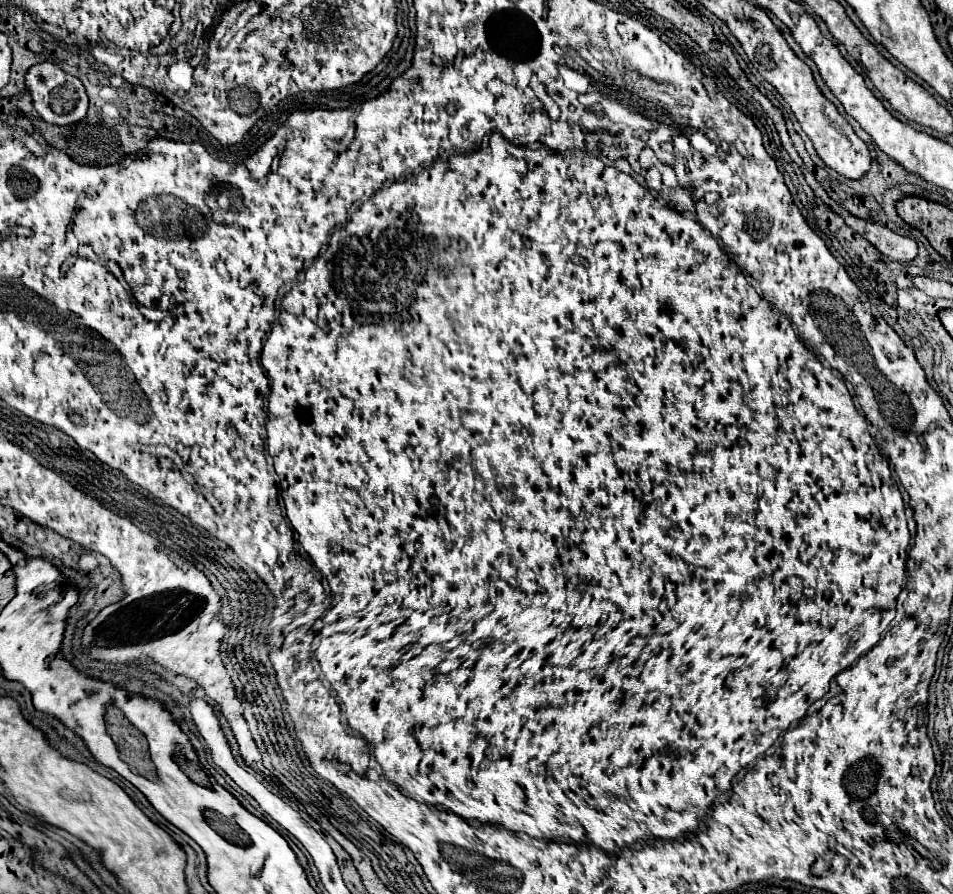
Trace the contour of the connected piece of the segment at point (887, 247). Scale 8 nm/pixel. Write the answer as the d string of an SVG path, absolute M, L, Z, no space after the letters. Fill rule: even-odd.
M853 218L853 222L849 222L863 238L867 238L881 254L889 256L891 260L897 262L909 262L917 256L917 244L913 244L911 238L901 236L897 232L893 232L891 228L883 226L883 224L865 224L863 220Z

